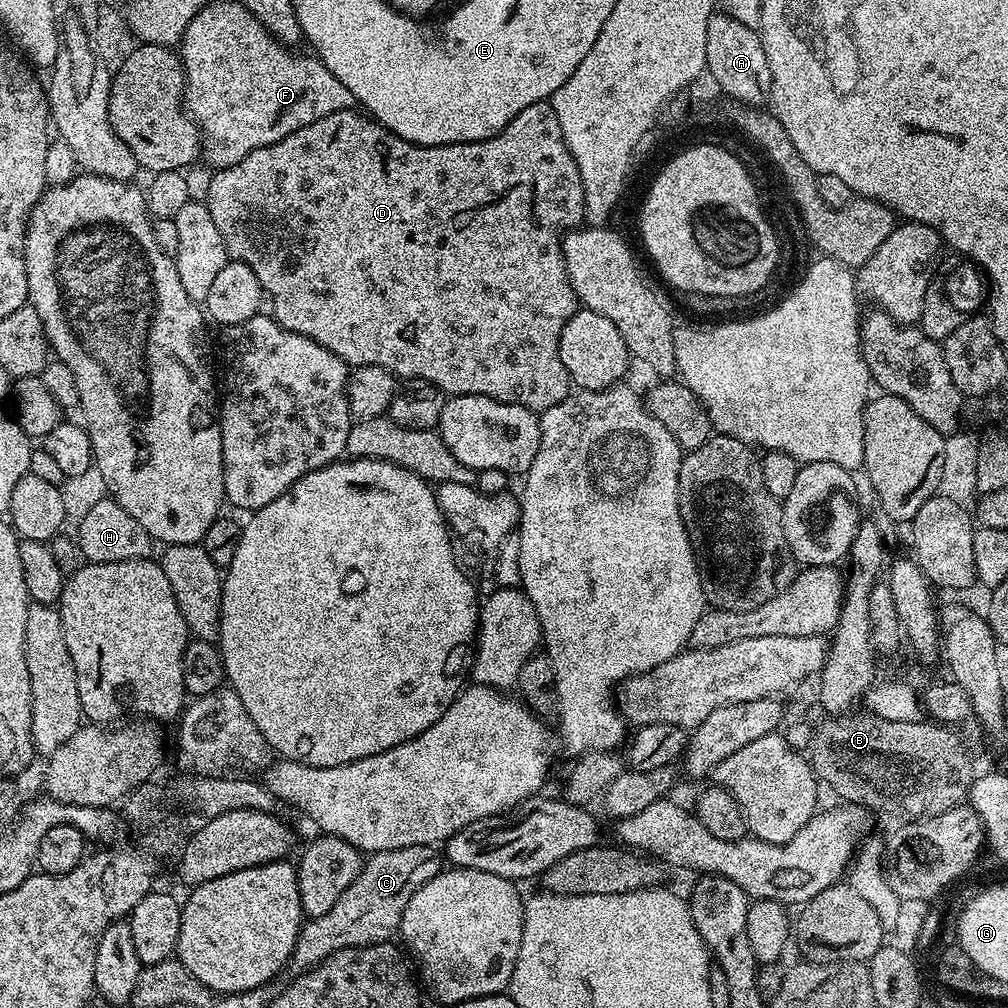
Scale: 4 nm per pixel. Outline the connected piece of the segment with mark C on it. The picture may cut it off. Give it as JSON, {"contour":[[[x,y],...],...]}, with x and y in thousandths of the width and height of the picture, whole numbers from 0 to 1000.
{"contour":[[[427,837],[368,846],[362,852],[355,871],[351,871],[347,879],[343,880],[335,895],[323,907],[307,912],[299,920],[290,950],[284,957],[285,963],[290,966],[304,964],[331,944],[388,934],[389,929],[397,924],[403,895],[407,895],[413,884],[423,879],[423,875],[427,875],[427,871],[438,864],[438,846]]]}

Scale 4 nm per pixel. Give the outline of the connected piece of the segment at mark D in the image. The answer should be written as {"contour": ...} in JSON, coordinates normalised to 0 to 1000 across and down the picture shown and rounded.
{"contour":[[[541,101],[522,105],[522,109],[518,109],[518,113],[511,115],[493,135],[488,135],[485,139],[462,141],[461,143],[412,143],[393,135],[386,127],[381,127],[373,122],[360,110],[344,107],[335,113],[323,113],[323,117],[315,117],[315,121],[312,121],[308,125],[300,125],[300,129],[280,137],[274,143],[244,153],[244,157],[240,157],[240,161],[227,167],[211,170],[209,173],[211,175],[210,180],[206,183],[204,201],[208,208],[208,216],[212,216],[212,224],[216,224],[216,232],[220,232],[222,246],[229,257],[244,260],[244,264],[248,264],[248,268],[252,268],[252,272],[256,272],[256,280],[260,280],[263,295],[268,299],[268,302],[270,298],[269,313],[284,327],[300,331],[304,335],[315,339],[315,343],[323,343],[323,347],[335,351],[335,355],[339,355],[341,360],[346,363],[379,363],[390,373],[400,375],[402,378],[422,377],[427,379],[445,394],[485,393],[494,399],[527,405],[529,409],[535,411],[541,409],[546,403],[554,403],[554,399],[558,399],[565,391],[563,368],[562,363],[558,363],[558,355],[556,354],[556,336],[562,319],[573,309],[573,299],[565,284],[565,276],[560,258],[559,241],[560,235],[564,230],[576,225],[580,221],[581,215],[579,213],[577,173],[573,173],[573,165],[562,145],[562,137],[558,137],[558,125],[554,125],[554,113],[550,113],[547,102]]]}

